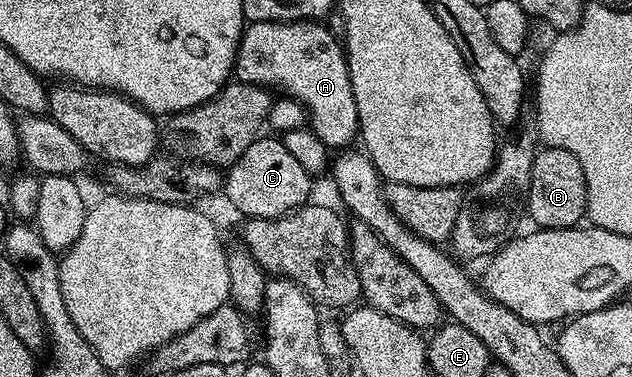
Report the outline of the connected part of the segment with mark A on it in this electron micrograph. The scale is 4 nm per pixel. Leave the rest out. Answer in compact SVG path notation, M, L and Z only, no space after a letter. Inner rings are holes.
M310 20L249 23L236 51L234 76L241 84L260 84L269 90L285 88L291 99L304 105L307 123L324 145L330 150L340 150L357 139L360 119L345 49L326 25Z

